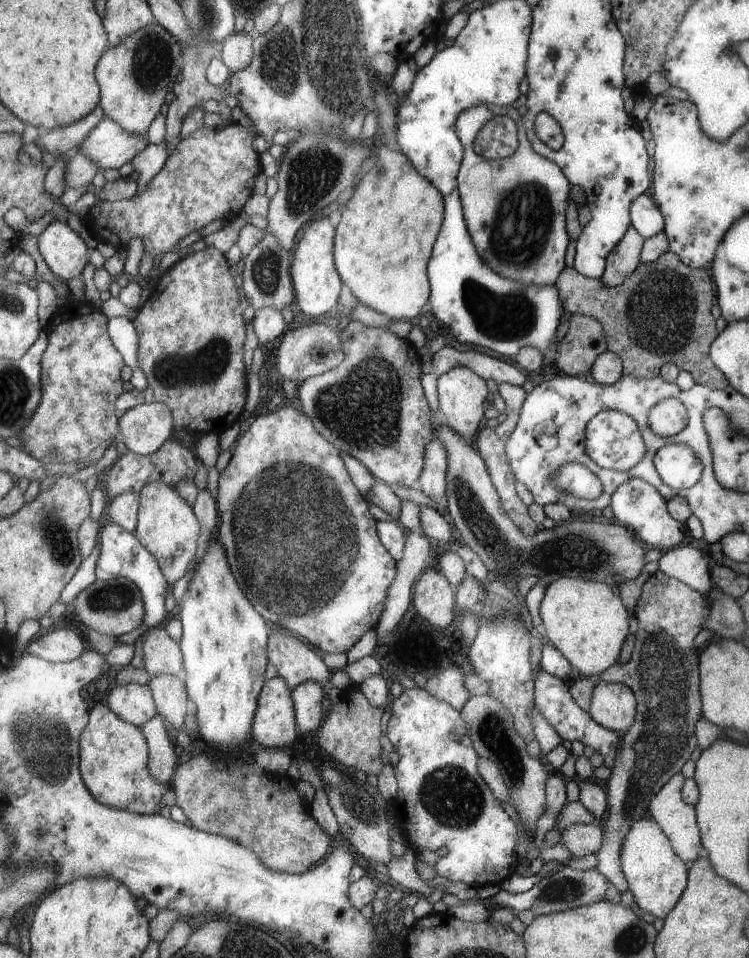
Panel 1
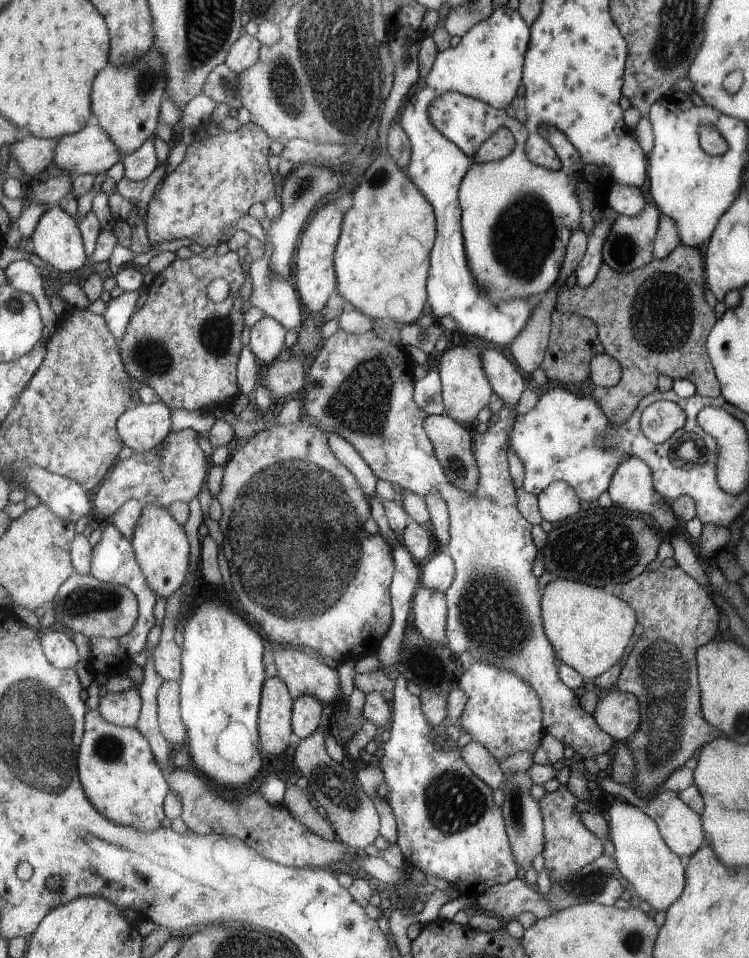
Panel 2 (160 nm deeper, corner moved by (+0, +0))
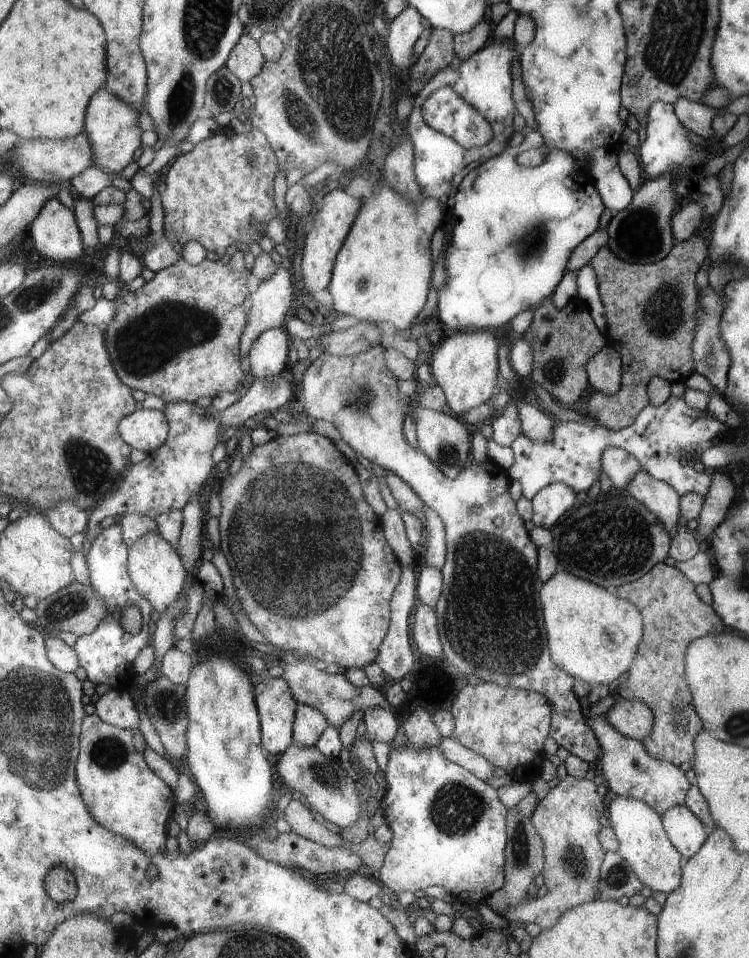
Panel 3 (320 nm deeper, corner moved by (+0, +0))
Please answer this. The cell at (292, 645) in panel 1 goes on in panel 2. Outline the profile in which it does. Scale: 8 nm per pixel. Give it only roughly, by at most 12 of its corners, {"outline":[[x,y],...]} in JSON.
{"outline":[[278,646],[278,675],[292,697],[333,703],[339,696],[335,669]]}

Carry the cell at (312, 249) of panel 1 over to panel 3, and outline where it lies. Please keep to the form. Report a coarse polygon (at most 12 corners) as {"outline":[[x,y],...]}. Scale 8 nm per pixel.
{"outline":[[329,190],[301,257],[303,288],[330,285],[359,199]]}

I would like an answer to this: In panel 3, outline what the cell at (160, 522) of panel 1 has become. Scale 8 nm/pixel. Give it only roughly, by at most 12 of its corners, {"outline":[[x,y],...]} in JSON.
{"outline":[[158,532],[130,548],[129,574],[160,614],[189,576]]}

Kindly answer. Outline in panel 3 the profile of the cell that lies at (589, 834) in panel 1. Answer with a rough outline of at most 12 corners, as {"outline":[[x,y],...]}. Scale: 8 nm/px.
{"outline":[[587,778],[536,802],[547,892],[503,910],[551,928],[595,899],[601,798]]}

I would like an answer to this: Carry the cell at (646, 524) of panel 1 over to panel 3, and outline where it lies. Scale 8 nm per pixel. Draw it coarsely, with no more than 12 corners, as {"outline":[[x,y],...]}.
{"outline":[[604,448],[602,472],[612,488],[625,486],[641,462],[623,448]]}

